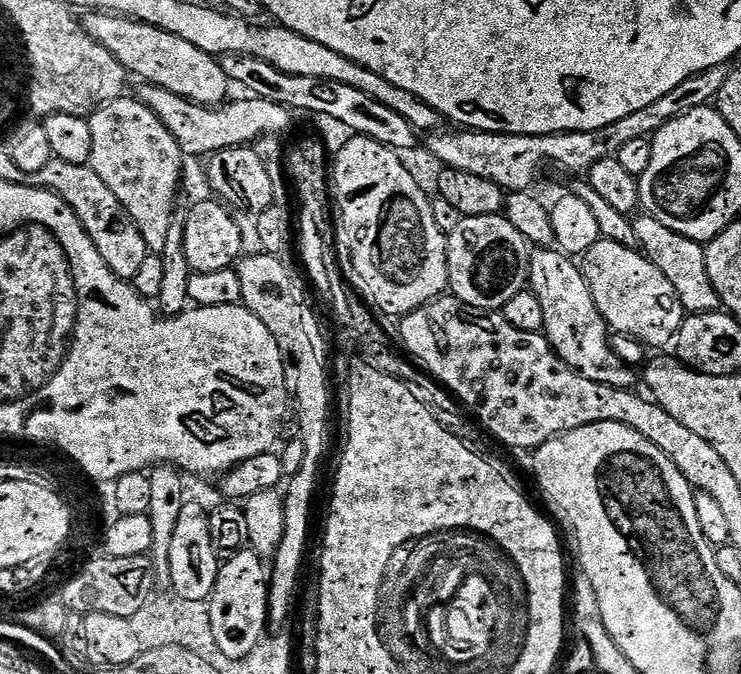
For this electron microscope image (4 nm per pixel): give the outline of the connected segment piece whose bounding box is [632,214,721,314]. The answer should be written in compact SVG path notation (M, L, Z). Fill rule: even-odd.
M647 214L637 215L632 220L632 225L634 234L638 234L639 251L643 252L654 266L658 266L662 274L666 274L666 282L674 286L685 313L714 312L721 307L718 294L714 290L714 282L710 282L710 274L706 274L705 245L670 230L670 226L665 226L658 222L658 218Z

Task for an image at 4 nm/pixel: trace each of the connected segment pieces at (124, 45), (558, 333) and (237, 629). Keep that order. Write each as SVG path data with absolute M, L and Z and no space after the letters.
M92 12L85 16L88 17L83 17L82 23L86 31L106 46L106 50L110 50L110 54L114 54L114 58L118 58L133 77L141 76L141 81L170 90L195 104L219 106L229 99L230 81L219 59L198 50L198 46L190 46L190 42L182 42L182 38L166 34L166 30L141 24L139 20L128 20L124 16L107 12Z
M537 247L530 258L528 283L538 302L542 302L543 335L552 343L552 349L573 370L590 378L590 382L631 389L632 383L638 380L638 372L608 345L608 323L604 321L594 302L594 294L590 294L590 286L586 282L581 265L555 247Z
M251 550L236 552L221 563L214 590L209 594L207 603L214 639L227 658L246 658L265 639L269 627L269 575L270 568L265 557Z

